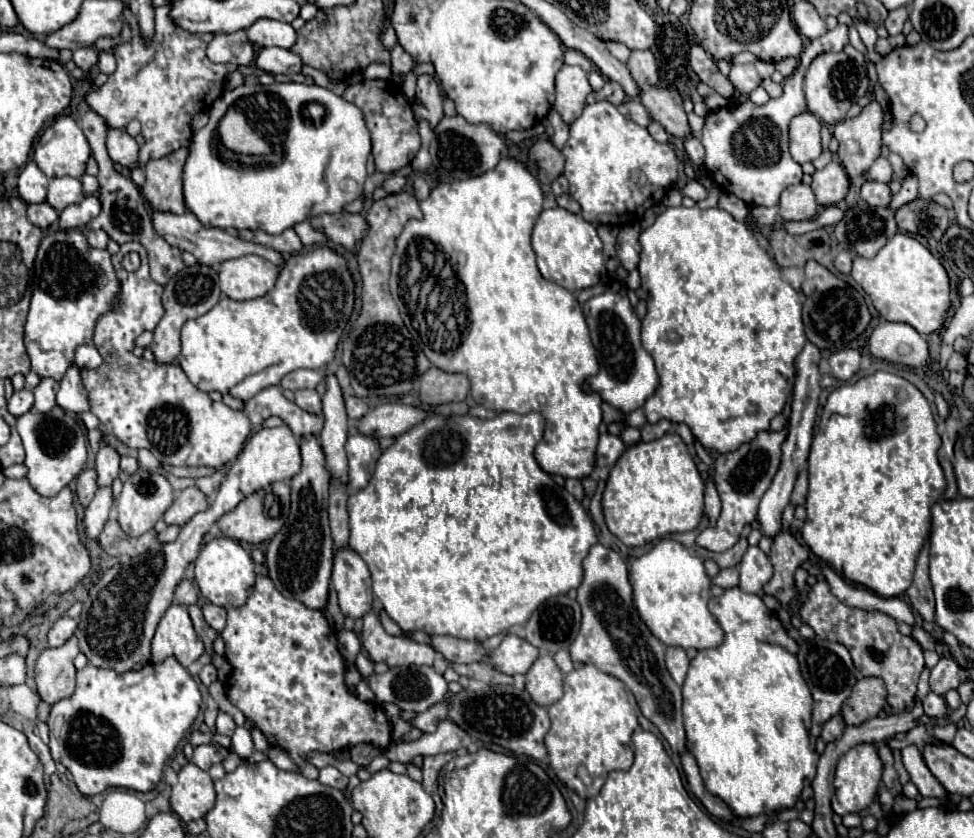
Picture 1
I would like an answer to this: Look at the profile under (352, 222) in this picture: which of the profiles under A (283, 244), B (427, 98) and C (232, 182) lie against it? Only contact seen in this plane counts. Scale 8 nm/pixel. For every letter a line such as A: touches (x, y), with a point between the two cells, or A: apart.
A: apart
B: apart
C: touches (324, 213)

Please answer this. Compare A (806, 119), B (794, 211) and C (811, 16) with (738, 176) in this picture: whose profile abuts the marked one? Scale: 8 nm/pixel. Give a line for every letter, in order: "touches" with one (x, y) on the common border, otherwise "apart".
A: touches (788, 139)
B: touches (785, 189)
C: touches (818, 36)

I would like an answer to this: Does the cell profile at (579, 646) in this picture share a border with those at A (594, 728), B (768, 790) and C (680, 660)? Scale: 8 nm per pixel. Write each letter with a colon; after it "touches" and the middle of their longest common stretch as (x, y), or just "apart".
A: touches (607, 674)
B: touches (682, 717)
C: touches (668, 670)

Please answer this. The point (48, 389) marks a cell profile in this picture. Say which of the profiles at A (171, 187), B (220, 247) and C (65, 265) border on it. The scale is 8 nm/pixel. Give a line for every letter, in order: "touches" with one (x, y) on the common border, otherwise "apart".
A: apart
B: apart
C: touches (51, 378)

